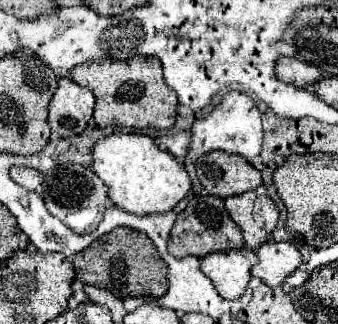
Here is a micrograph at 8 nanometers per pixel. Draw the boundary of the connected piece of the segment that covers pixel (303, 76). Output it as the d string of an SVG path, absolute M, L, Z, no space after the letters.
M281 57L281 61L275 63L275 75L281 81L291 83L299 89L309 89L315 81L321 79L317 67L311 67L309 63L299 61L297 57Z

